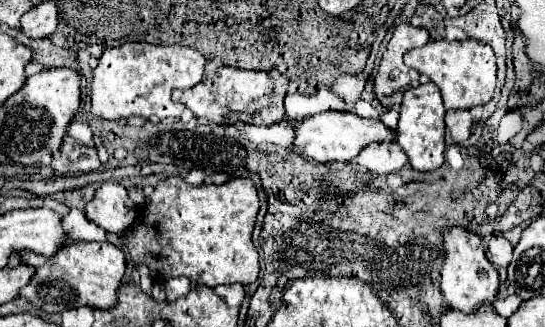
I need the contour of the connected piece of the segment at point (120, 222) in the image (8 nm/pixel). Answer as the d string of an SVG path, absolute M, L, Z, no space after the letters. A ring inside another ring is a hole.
M105 181L97 189L95 199L85 207L85 213L105 231L121 233L137 219L137 205L131 201L123 185Z

